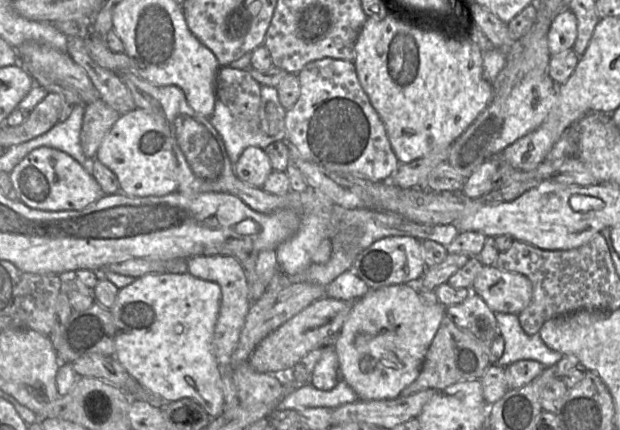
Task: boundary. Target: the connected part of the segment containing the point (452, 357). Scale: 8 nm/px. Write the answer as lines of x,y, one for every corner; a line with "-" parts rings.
445,313
438,331
426,353
418,378
401,392
401,396
426,389
442,390
454,383
479,379
490,365
491,342
477,339
468,331
462,331

